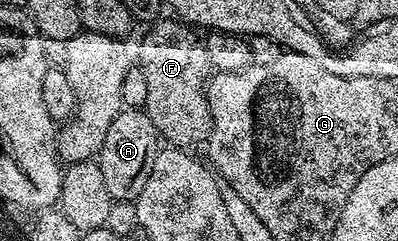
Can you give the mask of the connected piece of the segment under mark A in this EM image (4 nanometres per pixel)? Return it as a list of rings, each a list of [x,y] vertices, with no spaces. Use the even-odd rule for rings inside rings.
[[[125,108],[122,109],[119,116],[115,116],[115,124],[111,124],[111,128],[107,128],[107,137],[103,140],[103,148],[99,155],[107,189],[110,190],[115,202],[137,201],[139,192],[143,192],[143,188],[151,176],[151,164],[155,164],[158,149],[157,129],[145,115],[144,109]]]

